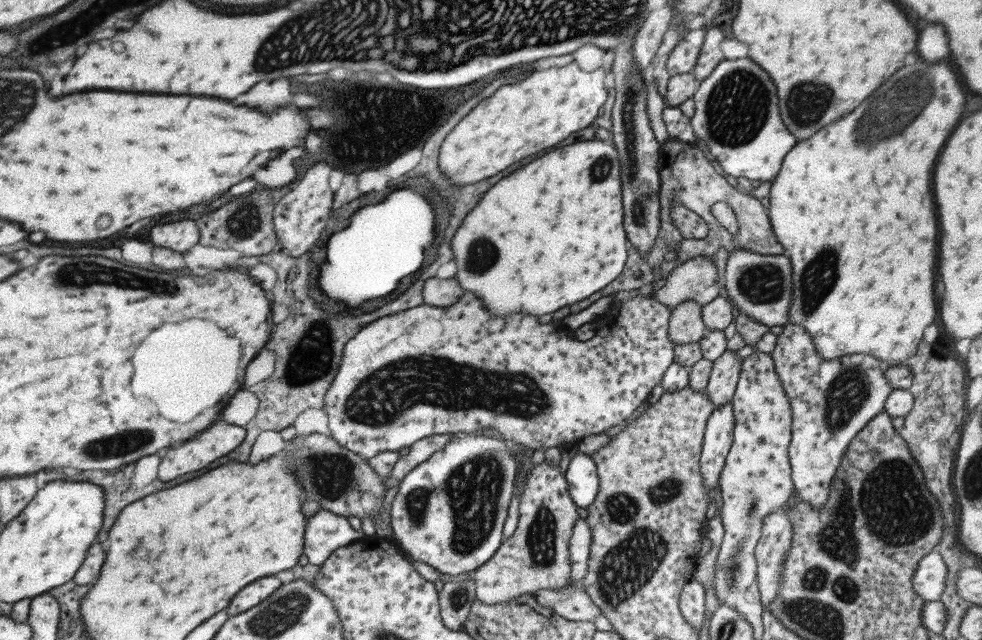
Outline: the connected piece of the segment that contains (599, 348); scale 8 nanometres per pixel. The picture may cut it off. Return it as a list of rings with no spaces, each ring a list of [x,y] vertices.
[[[465,291],[465,294],[449,307],[436,308],[421,304],[367,324],[345,344],[334,379],[323,395],[322,406],[327,415],[330,437],[345,450],[365,459],[385,450],[402,453],[413,442],[431,435],[475,433],[485,429],[496,430],[501,435],[501,439],[511,445],[527,446],[533,450],[541,446],[545,449],[553,448],[553,446],[561,449],[566,442],[577,443],[582,436],[602,434],[611,426],[625,421],[641,403],[646,401],[653,386],[660,382],[665,369],[673,360],[675,345],[667,339],[668,318],[671,311],[663,304],[659,304],[657,300],[653,300],[652,296],[646,298],[637,296],[627,302],[613,302],[607,314],[600,316],[596,321],[593,338],[585,342],[561,338],[557,336],[557,332],[554,332],[551,323],[540,324],[537,316],[521,316],[521,314],[523,313],[513,313],[504,318],[489,315],[485,307],[481,305],[481,301],[473,293]]]

